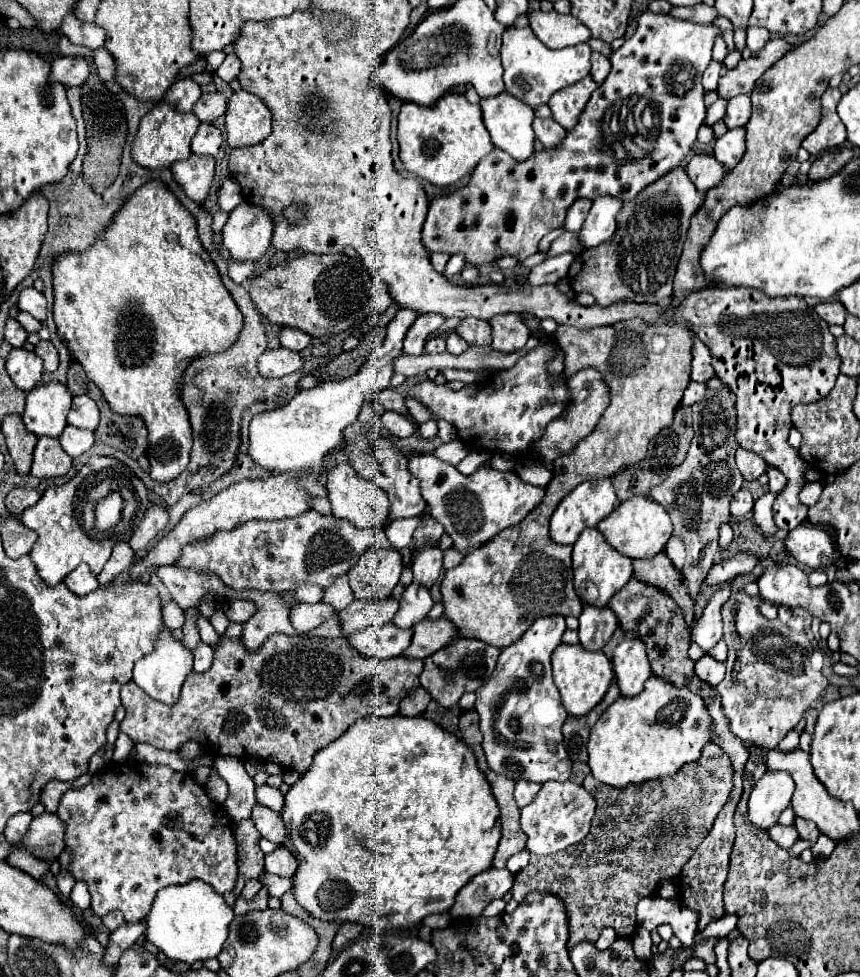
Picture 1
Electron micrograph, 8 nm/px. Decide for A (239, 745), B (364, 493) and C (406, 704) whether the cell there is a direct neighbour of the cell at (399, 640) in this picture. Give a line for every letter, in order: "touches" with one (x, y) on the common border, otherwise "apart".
A: touches (368, 656)
B: apart
C: apart

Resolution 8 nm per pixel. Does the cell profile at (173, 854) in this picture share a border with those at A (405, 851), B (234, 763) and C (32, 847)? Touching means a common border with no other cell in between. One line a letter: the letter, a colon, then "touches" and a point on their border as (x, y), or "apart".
A: apart
B: touches (227, 815)
C: touches (64, 829)

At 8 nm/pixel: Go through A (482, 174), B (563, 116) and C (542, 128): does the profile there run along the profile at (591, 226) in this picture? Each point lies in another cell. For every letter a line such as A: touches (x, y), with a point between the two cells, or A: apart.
A: touches (609, 196)
B: apart
C: apart

